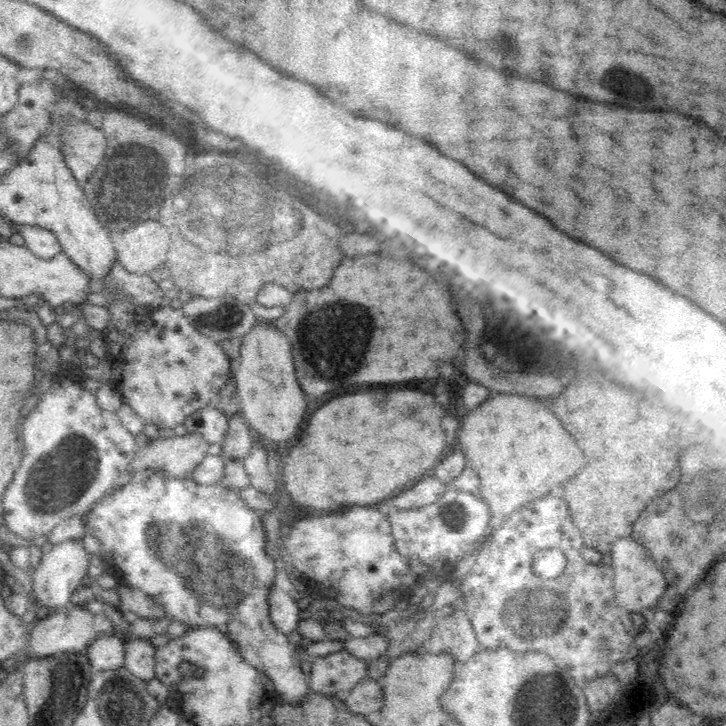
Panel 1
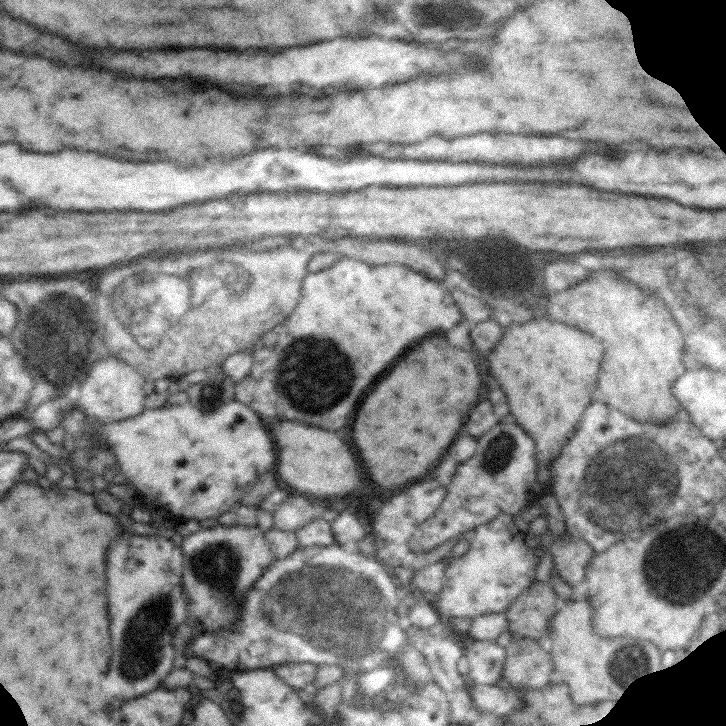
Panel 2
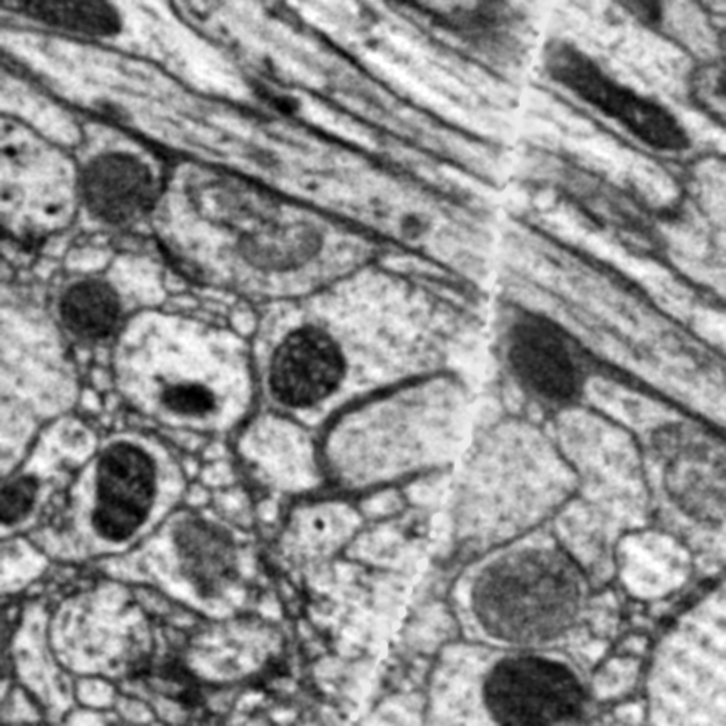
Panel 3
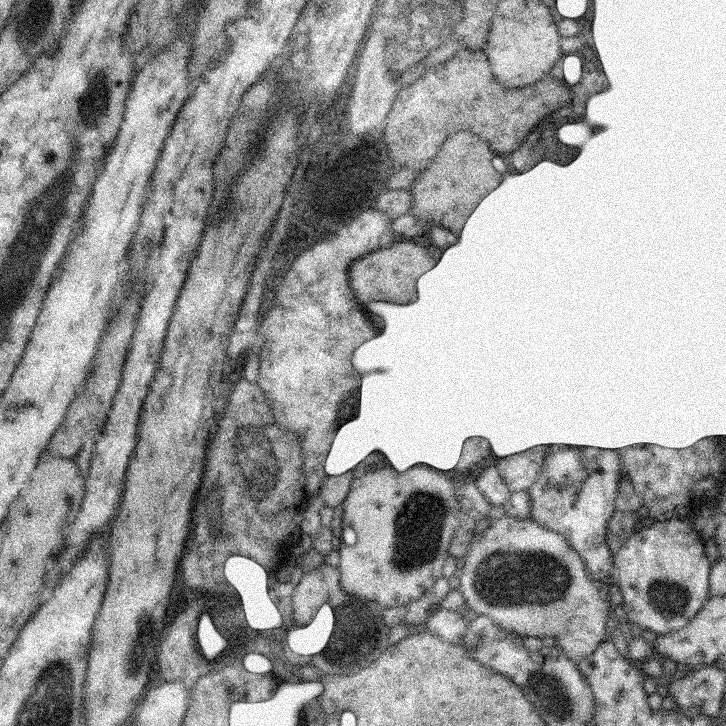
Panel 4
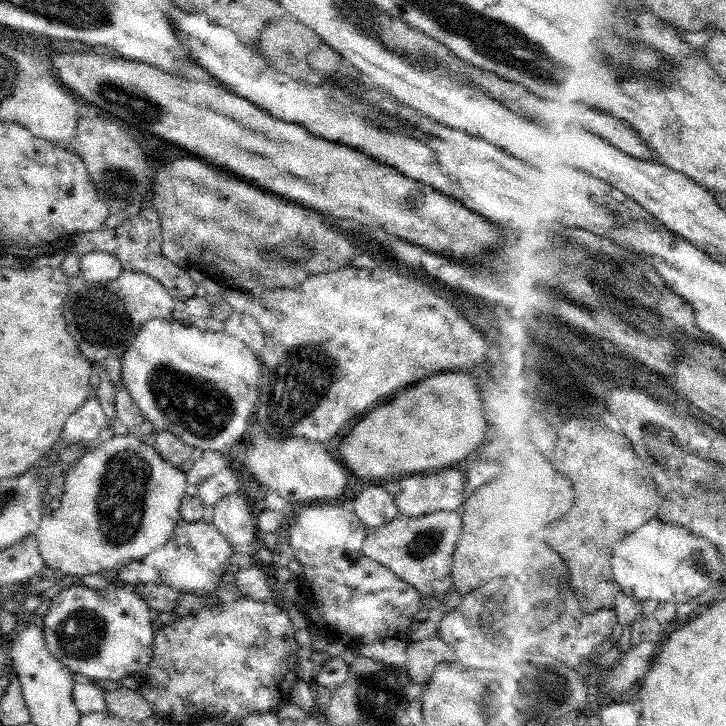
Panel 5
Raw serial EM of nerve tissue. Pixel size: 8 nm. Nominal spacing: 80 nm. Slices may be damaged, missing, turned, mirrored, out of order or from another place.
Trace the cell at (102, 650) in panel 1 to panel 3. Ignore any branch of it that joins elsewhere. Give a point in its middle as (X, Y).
(98, 693)

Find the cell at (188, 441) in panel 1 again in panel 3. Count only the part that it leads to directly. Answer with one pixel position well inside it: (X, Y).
(123, 494)

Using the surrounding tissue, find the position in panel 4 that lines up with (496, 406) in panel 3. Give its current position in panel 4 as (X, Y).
(393, 221)

